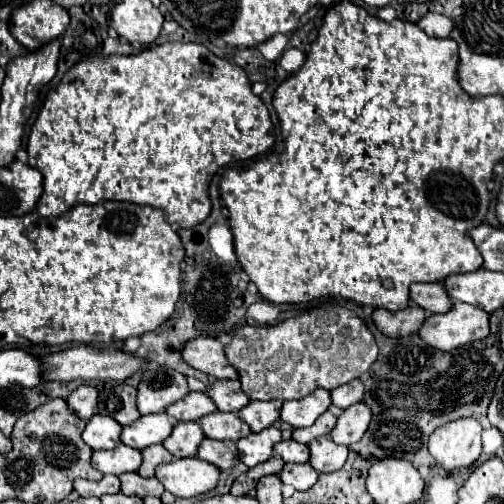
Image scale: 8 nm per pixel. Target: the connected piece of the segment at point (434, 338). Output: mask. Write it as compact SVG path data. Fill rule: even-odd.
M454 303L444 315L430 315L420 329L420 337L442 351L482 341L490 333L490 315L474 305Z

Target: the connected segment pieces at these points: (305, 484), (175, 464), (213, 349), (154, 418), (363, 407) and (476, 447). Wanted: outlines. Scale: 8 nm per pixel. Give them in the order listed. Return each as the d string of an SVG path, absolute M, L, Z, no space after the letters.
M286 463L282 473L280 473L282 483L292 485L298 491L308 491L318 481L318 477L320 475L314 471L314 467L310 463L302 463L302 465Z
M186 457L158 465L156 479L176 497L196 497L218 485L220 469L200 457Z
M198 337L184 345L182 357L194 369L216 377L216 379L238 379L238 369L234 369L226 359L226 347L214 337Z
M168 413L144 415L132 425L126 425L122 429L122 443L134 449L144 449L168 439L172 429L174 429L174 423Z
M366 403L352 405L338 417L338 423L332 429L330 437L332 437L332 441L336 441L340 445L358 443L362 439L362 435L366 433L370 421L372 421L372 411Z
M472 417L450 421L430 435L430 455L446 471L472 467L482 453L480 433L482 427Z

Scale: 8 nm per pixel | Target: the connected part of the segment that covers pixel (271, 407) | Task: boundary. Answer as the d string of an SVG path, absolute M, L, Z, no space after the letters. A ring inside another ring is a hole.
M250 401L248 407L238 411L238 415L250 425L252 431L262 431L280 419L280 401Z

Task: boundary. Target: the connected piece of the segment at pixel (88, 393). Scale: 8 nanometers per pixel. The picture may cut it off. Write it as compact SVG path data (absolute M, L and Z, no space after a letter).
M80 385L76 391L72 391L66 403L80 419L88 421L92 415L96 415L98 409L98 389L90 385Z

